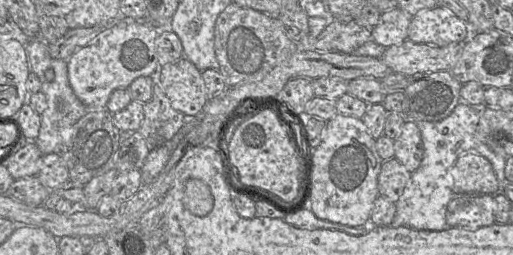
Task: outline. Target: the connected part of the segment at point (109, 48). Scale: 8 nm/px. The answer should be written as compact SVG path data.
M118 20L85 46L78 48L67 60L68 80L77 98L88 109L106 109L111 93L116 89L127 89L139 77L152 77L161 67L157 61L157 38L161 31L173 32L168 24L150 24L134 20Z

